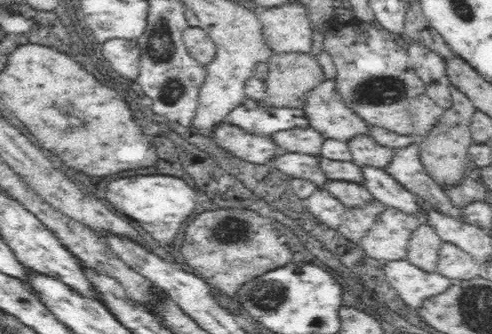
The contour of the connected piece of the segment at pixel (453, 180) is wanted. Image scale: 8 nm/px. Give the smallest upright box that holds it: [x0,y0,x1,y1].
[419,81,476,188]

